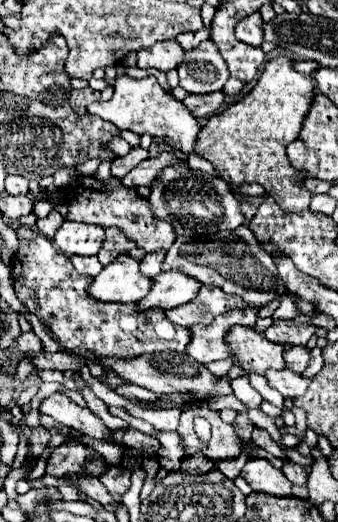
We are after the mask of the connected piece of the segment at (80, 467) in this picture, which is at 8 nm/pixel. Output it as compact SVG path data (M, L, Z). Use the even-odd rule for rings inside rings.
M66 440L58 448L54 448L46 464L46 474L52 476L66 476L66 474L102 476L106 470L108 464L102 456L96 456L91 448L74 440Z

